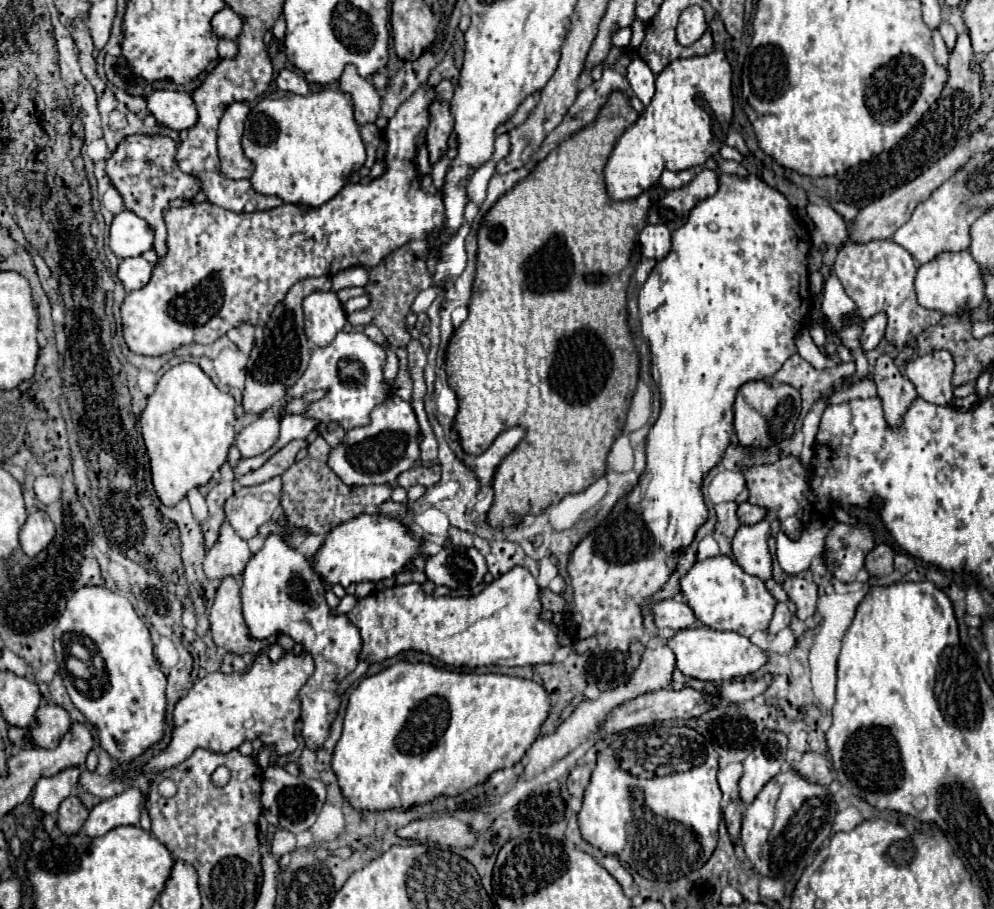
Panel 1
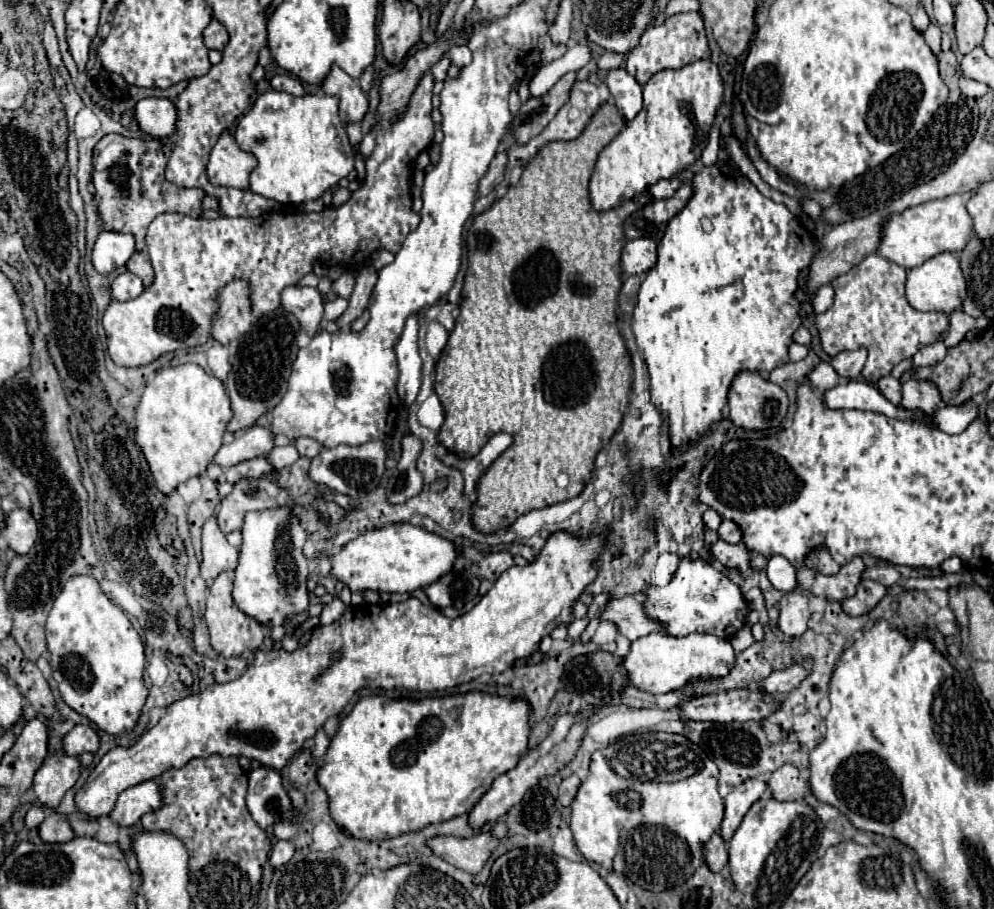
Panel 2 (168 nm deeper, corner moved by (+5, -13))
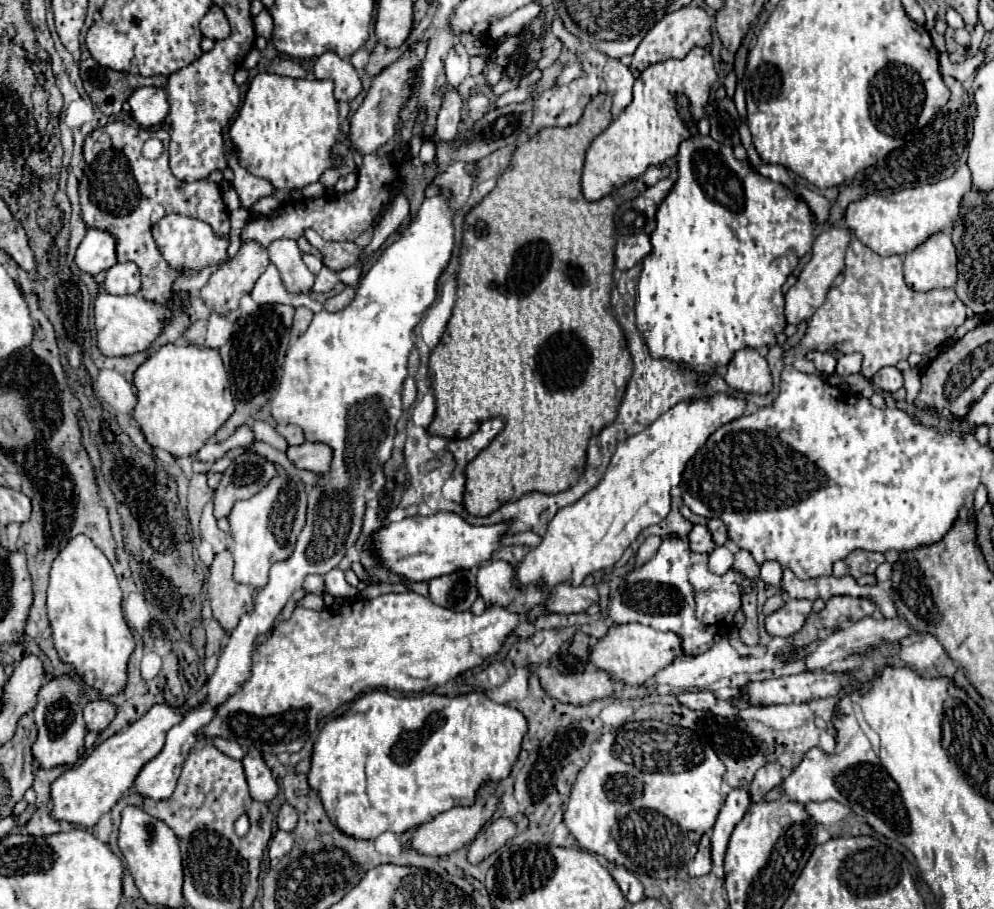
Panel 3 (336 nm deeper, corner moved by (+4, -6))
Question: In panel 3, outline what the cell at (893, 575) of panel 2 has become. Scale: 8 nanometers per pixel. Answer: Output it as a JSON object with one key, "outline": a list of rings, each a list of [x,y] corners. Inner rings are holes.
{"outline":[[[854,550],[844,560],[848,564],[848,572],[852,578],[860,578],[864,574],[874,574],[876,566],[884,562],[884,556],[880,552],[866,552],[866,550]]]}

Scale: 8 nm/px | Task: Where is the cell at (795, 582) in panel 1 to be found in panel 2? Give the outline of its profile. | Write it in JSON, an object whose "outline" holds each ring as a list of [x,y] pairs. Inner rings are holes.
{"outline":[[[795,591],[787,593],[779,601],[779,629],[787,637],[801,637],[807,631],[807,621],[811,617],[809,611],[809,599],[805,595],[799,595]]]}

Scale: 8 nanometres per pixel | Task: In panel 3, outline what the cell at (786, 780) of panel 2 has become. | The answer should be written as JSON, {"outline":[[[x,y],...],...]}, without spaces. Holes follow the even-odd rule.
{"outline":[[[770,762],[766,766],[762,766],[754,780],[748,786],[748,794],[750,794],[750,802],[760,802],[764,798],[764,794],[772,788],[776,788],[782,782],[782,774],[780,774],[780,766],[776,762]]]}

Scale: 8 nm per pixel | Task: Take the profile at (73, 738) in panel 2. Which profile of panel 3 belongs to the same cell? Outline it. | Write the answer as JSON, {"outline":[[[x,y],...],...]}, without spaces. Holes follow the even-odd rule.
{"outline":[[[108,700],[88,702],[84,708],[84,720],[86,720],[88,730],[102,732],[112,722],[112,718],[116,716],[116,710],[118,710],[116,704],[108,702]]]}

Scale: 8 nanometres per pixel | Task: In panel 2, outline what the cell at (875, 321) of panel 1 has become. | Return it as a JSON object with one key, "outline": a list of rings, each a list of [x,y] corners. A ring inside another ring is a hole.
{"outline":[[[859,347],[855,351],[843,351],[839,355],[835,355],[829,363],[831,367],[845,379],[855,379],[861,371],[863,371],[863,365],[867,361],[867,349],[865,347]]]}

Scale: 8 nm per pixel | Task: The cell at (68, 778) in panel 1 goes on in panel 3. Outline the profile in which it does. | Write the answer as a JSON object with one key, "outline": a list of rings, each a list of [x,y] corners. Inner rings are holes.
{"outline":[[[62,674],[48,680],[40,692],[38,692],[38,704],[34,708],[34,720],[38,726],[38,738],[32,746],[34,758],[42,768],[54,768],[54,766],[68,766],[76,764],[84,756],[84,736],[86,736],[86,724],[82,718],[82,686],[76,678]]]}

